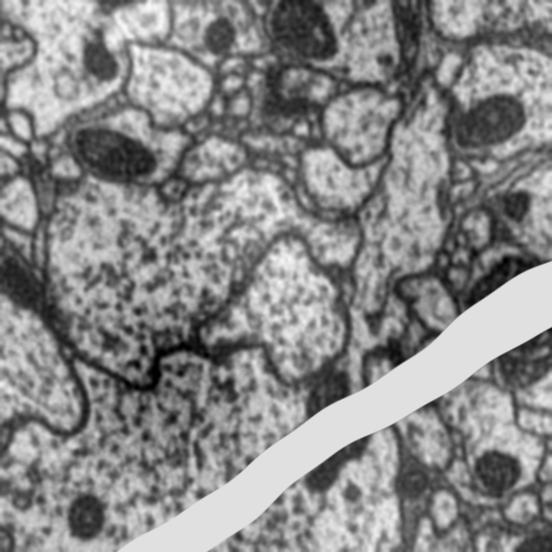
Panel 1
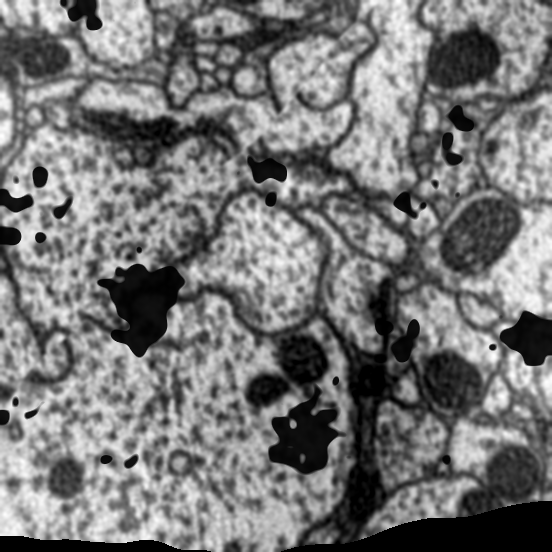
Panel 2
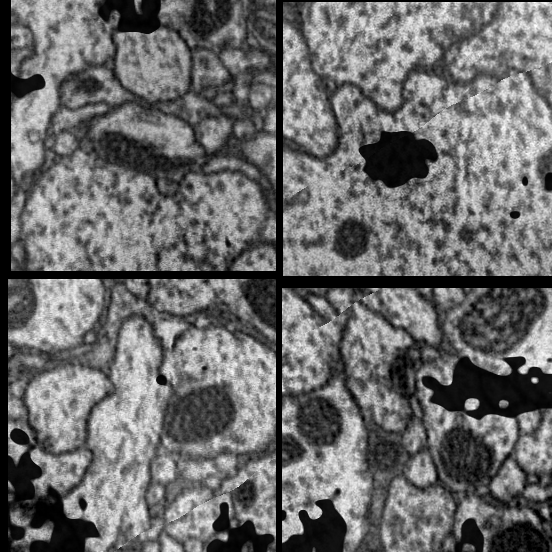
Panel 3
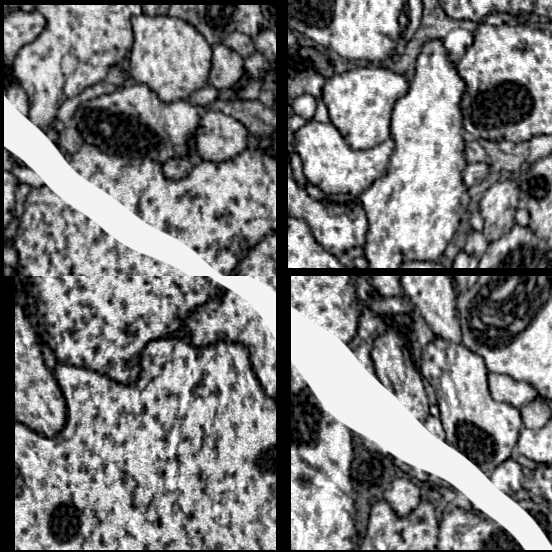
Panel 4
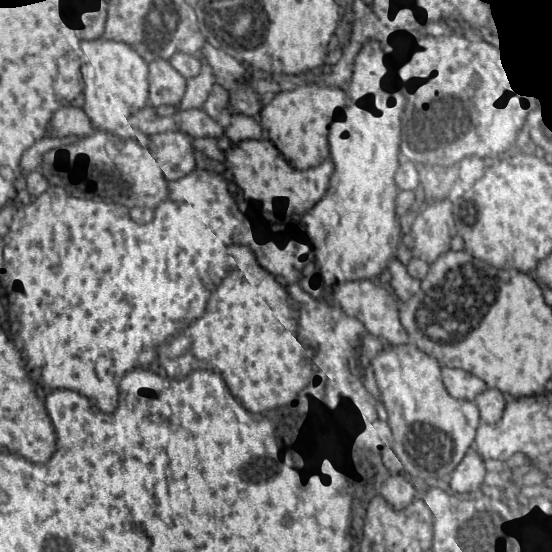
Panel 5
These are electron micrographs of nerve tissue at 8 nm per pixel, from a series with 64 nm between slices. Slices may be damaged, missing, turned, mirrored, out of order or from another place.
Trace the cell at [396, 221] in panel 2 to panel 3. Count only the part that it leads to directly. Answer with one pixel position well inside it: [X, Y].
[151, 550]

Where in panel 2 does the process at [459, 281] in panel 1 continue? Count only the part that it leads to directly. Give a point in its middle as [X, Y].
[423, 221]

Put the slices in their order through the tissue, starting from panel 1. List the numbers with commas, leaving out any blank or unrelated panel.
1, 4, 5, 3, 2

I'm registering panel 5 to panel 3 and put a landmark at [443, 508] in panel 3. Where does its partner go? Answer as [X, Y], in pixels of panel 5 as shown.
[422, 518]

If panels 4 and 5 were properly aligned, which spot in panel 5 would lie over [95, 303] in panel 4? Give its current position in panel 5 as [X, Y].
[75, 330]

